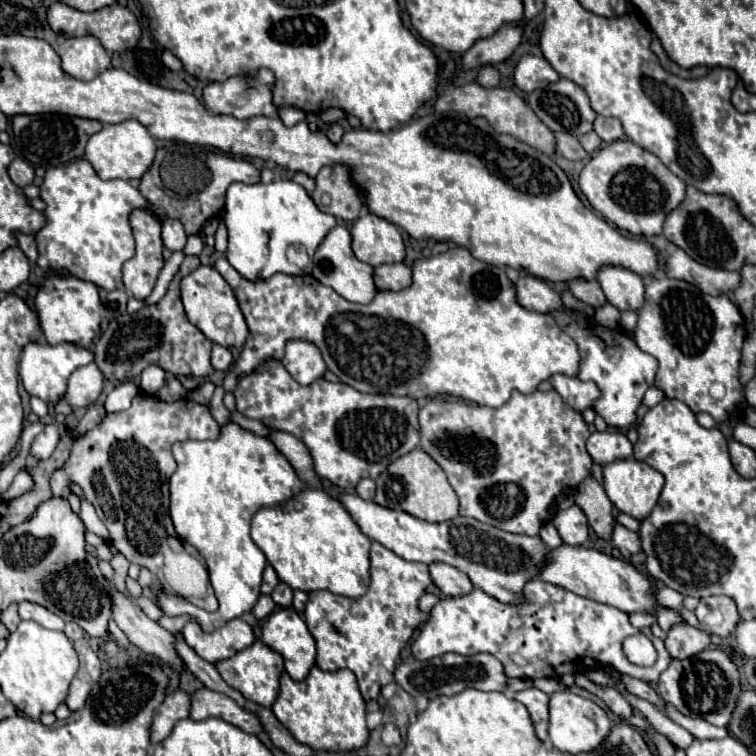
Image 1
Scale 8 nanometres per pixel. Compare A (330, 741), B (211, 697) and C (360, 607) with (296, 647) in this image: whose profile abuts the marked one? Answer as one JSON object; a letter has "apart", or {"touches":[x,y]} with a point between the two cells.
{"A":{"touches":[299,680]},"B":"apart","C":{"touches":[312,637]}}

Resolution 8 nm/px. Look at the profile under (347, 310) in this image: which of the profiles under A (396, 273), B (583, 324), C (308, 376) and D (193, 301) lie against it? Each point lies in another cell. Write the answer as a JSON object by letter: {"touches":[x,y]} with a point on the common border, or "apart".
{"A":{"touches":[403,288]},"B":{"touches":[572,338]},"C":{"touches":[310,342]},"D":{"touches":[236,300]}}

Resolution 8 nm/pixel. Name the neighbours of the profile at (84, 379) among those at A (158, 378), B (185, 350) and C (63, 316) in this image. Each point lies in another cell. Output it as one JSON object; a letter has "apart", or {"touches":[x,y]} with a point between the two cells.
{"A":"apart","B":{"touches":[100,372]},"C":"apart"}

